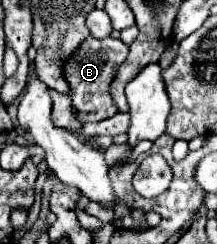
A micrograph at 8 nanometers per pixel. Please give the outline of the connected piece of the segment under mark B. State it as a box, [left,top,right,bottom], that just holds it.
[64,37,128,121]

